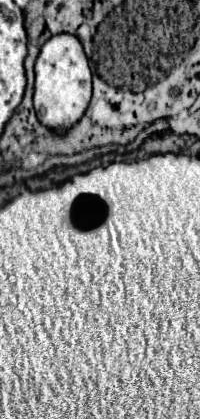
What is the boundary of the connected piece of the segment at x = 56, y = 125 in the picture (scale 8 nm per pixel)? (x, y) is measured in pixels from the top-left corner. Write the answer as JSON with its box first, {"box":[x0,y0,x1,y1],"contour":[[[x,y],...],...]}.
{"box":[34,33,92,135],"contour":[[[66,33],[50,37],[36,59],[34,71],[34,109],[38,121],[54,133],[64,135],[82,119],[92,97],[92,73],[80,41],[74,35]]]}

